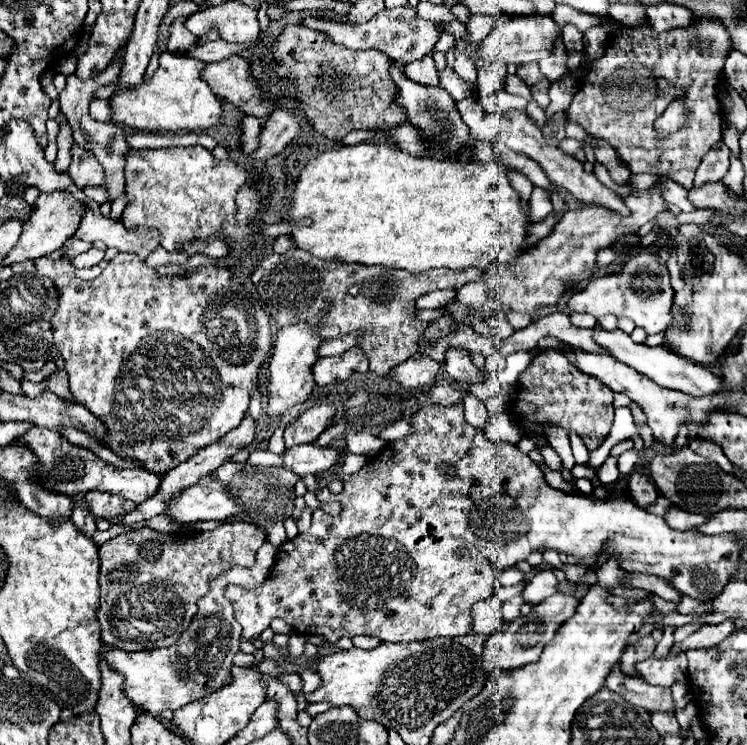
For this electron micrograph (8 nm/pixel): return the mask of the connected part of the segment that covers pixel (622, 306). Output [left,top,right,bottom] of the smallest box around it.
[567,248,675,334]

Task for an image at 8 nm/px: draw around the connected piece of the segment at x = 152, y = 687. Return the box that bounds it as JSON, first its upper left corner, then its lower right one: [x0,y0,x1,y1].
[105,540,277,716]

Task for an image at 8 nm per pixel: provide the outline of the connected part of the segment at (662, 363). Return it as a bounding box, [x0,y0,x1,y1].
[593,324,723,396]

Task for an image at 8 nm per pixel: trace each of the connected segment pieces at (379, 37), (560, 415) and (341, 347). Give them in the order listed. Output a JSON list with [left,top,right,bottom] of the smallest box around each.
[[301,6,439,64],[509,350,613,450],[319,334,357,356]]

